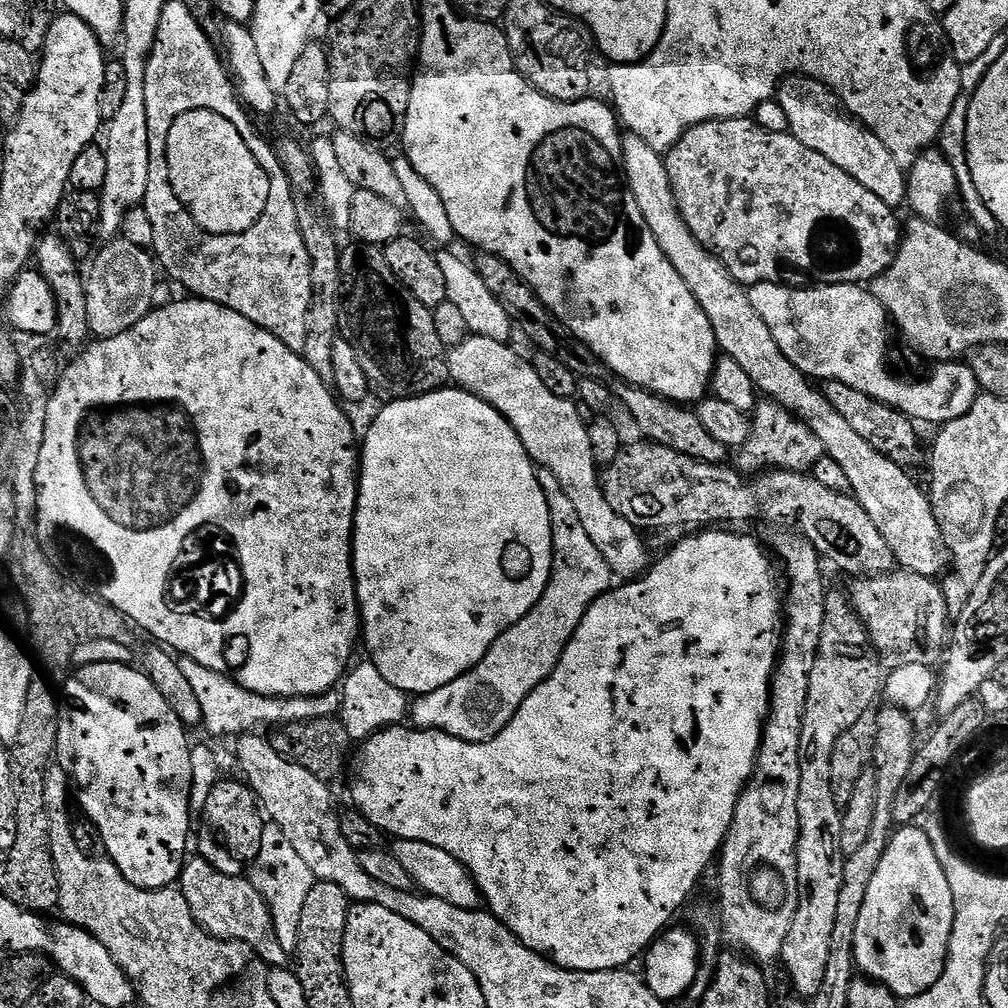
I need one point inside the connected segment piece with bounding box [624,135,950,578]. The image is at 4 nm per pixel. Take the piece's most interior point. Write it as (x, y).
(904, 513)

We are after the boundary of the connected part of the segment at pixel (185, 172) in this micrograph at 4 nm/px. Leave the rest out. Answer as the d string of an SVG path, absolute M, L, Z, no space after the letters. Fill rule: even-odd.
M196 110L176 118L167 144L170 182L196 224L210 233L242 233L261 217L270 184L236 124L214 111Z

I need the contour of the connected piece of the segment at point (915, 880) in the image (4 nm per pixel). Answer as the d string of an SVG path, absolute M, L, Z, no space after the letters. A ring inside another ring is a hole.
M900 826L892 833L892 841L886 846L886 854L882 854L882 862L878 862L878 870L874 870L874 879L870 882L870 890L866 890L866 902L862 906L862 914L858 914L858 930L854 930L854 954L856 955L856 968L867 979L886 986L897 998L917 996L934 986L943 974L948 961L948 943L950 934L954 930L954 890L950 890L950 882L946 878L946 870L942 870L942 862L938 862L935 846L930 842L927 831L920 826Z

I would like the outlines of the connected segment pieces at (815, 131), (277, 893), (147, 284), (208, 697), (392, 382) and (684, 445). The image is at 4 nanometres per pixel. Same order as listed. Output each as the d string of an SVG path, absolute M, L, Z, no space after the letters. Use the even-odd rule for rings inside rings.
M795 74L780 81L778 99L782 110L786 110L788 131L802 146L818 150L822 158L830 158L838 170L846 170L850 178L862 182L870 194L878 194L886 206L899 209L908 199L908 178L906 170L894 160L890 150L882 146L870 129L842 110L839 96L822 81L809 76ZM901 204L901 205L900 205Z
M265 823L262 830L262 846L258 850L258 858L252 863L250 879L254 890L258 890L258 894L262 894L262 898L268 904L282 950L289 954L295 953L298 934L302 930L302 905L306 903L306 898L316 885L317 879L310 866L302 862L298 850L290 846L286 834L282 834L280 827L274 823Z
M123 238L105 244L108 245L95 253L91 261L92 277L89 275L86 280L88 331L102 340L122 334L130 326L138 326L148 316L153 309L154 286L158 281L158 264L149 249L134 246L134 242Z
M180 656L179 662L182 675L190 682L198 703L202 705L203 731L212 736L239 738L264 730L260 728L272 728L275 724L292 726L297 721L327 720L341 711L341 697L335 691L324 692L321 696L263 696L246 690L231 676L210 670L210 666L202 666L202 662L194 662L188 656Z
M361 243L360 248L345 247L340 254L340 275L345 289L356 288L343 297L340 306L340 336L349 340L358 350L358 362L366 370L369 389L380 399L380 402L409 400L415 396L425 396L438 392L449 383L448 354L438 330L434 326L432 309L422 306L414 294L400 287L390 262L386 262L383 247Z
M621 383L619 387L615 389L617 401L632 415L632 420L636 423L637 430L644 435L641 437L645 441L678 450L678 454L686 454L686 458L707 464L722 464L729 459L727 456L730 456L730 449L722 446L722 442L714 442L691 407L675 404L645 388L635 388L633 384Z

